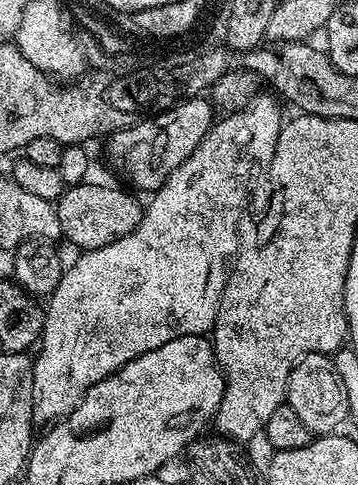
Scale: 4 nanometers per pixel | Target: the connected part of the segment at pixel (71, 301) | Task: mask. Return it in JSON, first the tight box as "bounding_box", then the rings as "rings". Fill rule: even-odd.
{"bounding_box":[32,93,283,424],"rings":[[[258,93],[257,97],[244,110],[226,113],[224,115],[225,119],[222,122],[221,119],[214,121],[213,127],[207,132],[207,136],[203,136],[199,148],[195,148],[195,152],[191,152],[191,156],[187,160],[183,160],[183,164],[179,164],[179,168],[175,168],[175,172],[171,172],[171,176],[167,176],[164,184],[150,197],[153,199],[150,200],[149,206],[147,202],[147,205],[144,207],[141,222],[137,225],[137,229],[130,232],[127,236],[115,240],[115,244],[107,244],[103,248],[95,248],[94,250],[78,253],[76,255],[78,258],[70,266],[68,263],[62,269],[59,284],[55,288],[55,292],[49,295],[47,299],[49,307],[46,305],[43,310],[43,321],[39,335],[41,351],[35,354],[35,357],[32,359],[34,374],[34,423],[40,424],[40,422],[45,422],[44,424],[52,424],[65,418],[80,404],[88,390],[95,384],[99,384],[99,380],[111,376],[116,370],[123,368],[131,360],[135,360],[163,344],[167,344],[167,340],[175,340],[179,336],[191,336],[192,334],[205,336],[212,331],[217,319],[219,300],[225,291],[227,271],[230,269],[231,263],[239,250],[239,246],[237,247],[237,225],[241,222],[241,209],[244,208],[245,197],[249,194],[249,181],[260,170],[262,173],[268,167],[269,161],[275,156],[279,132],[283,125],[283,117],[281,118],[282,103],[272,93],[269,93],[270,95],[265,93]]]}

